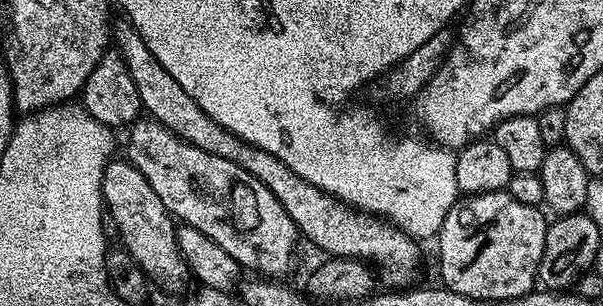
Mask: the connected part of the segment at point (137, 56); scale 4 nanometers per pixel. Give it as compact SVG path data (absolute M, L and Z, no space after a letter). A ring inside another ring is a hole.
M127 18L113 22L110 27L110 39L115 50L119 51L122 61L126 65L130 78L134 81L134 89L138 89L141 108L151 118L157 119L166 129L170 129L180 139L185 139L190 145L202 149L206 153L214 153L214 157L222 157L258 177L274 197L290 213L290 221L294 221L297 232L304 235L316 247L321 247L328 257L338 259L362 259L378 272L381 284L385 283L388 289L408 289L413 286L416 274L420 271L420 247L421 244L400 231L387 219L370 215L366 211L357 211L355 207L349 207L341 203L334 195L328 195L320 188L310 185L302 177L298 177L285 163L278 161L272 153L266 153L264 149L251 147L249 143L242 141L237 135L230 133L225 127L218 125L204 110L166 73L166 69L146 49L146 41L136 31L136 26L128 22Z

